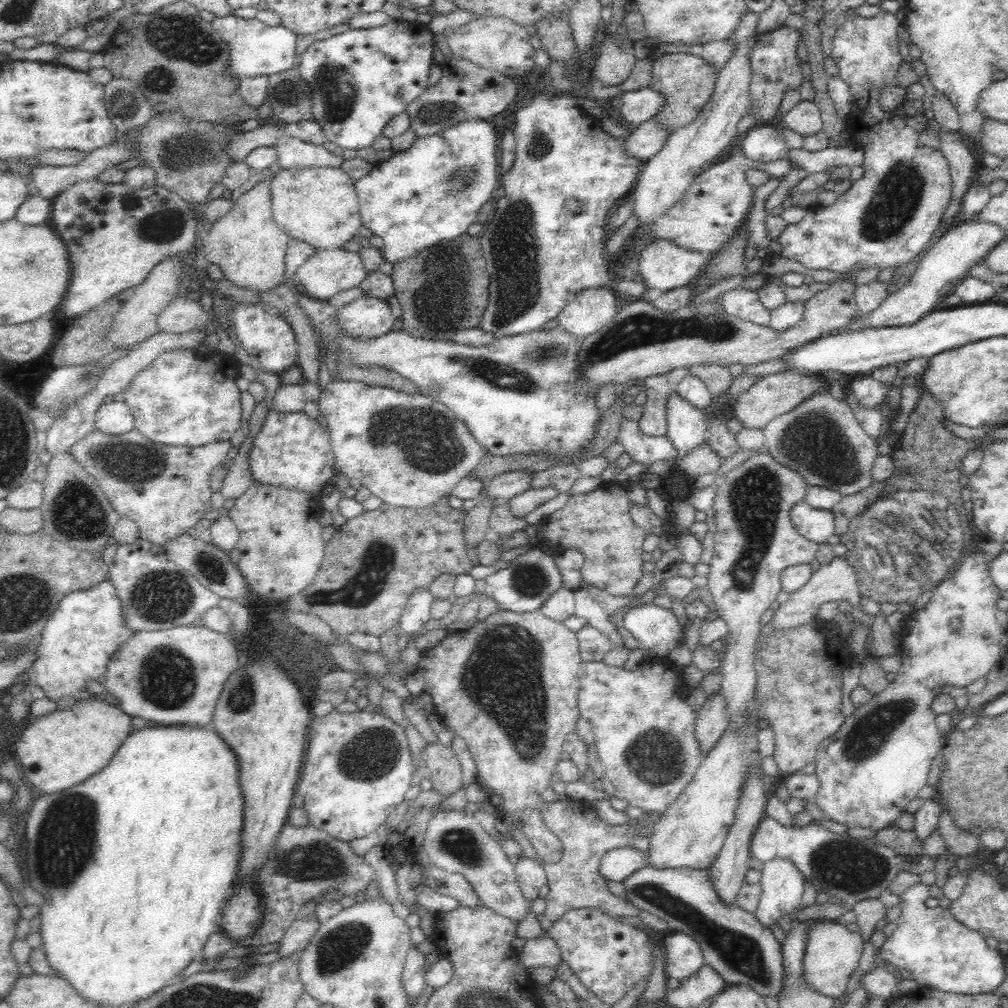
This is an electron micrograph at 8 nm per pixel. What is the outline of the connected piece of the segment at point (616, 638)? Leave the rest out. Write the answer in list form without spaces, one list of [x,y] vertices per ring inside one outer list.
[[[585,588],[574,591],[575,594],[575,615],[586,619],[589,626],[596,628],[611,640],[614,648],[625,649],[623,640],[618,634],[618,627],[609,621],[609,616],[602,608],[600,603],[596,602]]]

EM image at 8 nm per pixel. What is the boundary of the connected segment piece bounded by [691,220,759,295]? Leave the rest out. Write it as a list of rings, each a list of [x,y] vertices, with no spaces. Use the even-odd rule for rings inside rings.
[[[744,220],[730,240],[707,260],[701,274],[691,284],[693,295],[702,294],[710,286],[720,284],[730,276],[743,276],[746,279],[759,274],[746,271],[748,262],[744,260],[744,253],[750,247],[747,227],[748,223]]]

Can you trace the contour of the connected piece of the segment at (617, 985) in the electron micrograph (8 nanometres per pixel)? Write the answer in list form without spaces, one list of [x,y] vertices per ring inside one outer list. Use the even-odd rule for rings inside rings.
[[[576,908],[565,912],[547,930],[560,947],[561,958],[594,996],[613,1005],[626,996],[653,969],[653,941],[642,929],[610,917],[598,909]]]

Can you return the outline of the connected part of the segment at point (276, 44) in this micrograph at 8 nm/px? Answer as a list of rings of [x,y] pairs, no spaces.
[[[234,14],[214,17],[212,28],[218,32],[222,40],[230,48],[230,60],[226,64],[226,71],[239,80],[240,77],[253,77],[282,73],[284,70],[294,70],[298,61],[295,32],[285,26],[268,26],[257,18],[243,19]]]

